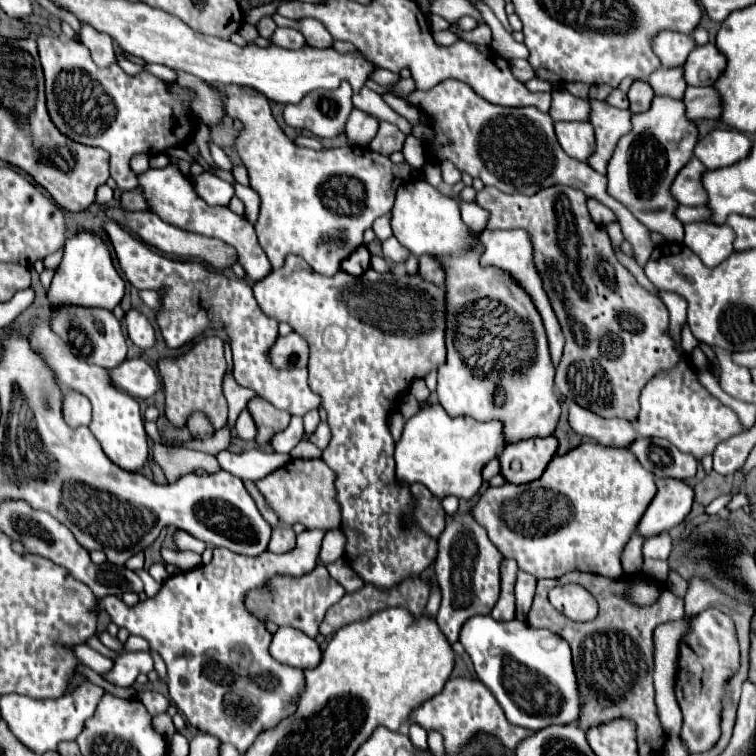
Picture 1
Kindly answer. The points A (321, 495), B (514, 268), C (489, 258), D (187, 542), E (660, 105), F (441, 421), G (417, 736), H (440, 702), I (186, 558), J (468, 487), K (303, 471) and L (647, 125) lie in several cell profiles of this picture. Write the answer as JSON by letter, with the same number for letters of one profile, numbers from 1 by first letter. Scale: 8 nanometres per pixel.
{"A":1,"B":2,"C":2,"D":3,"E":4,"F":5,"G":6,"H":7,"I":8,"J":5,"K":1,"L":4}

